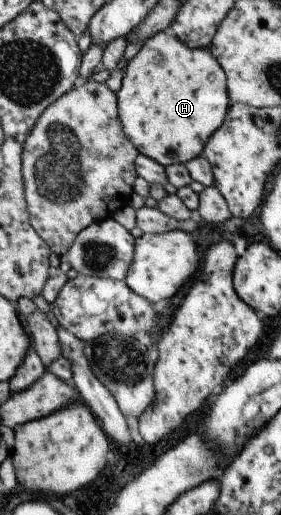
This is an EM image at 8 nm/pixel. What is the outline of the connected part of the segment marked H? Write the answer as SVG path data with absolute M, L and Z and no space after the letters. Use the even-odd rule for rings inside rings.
M167 31L155 33L153 36L146 38L139 52L134 55L132 59L127 61L126 67L123 71L123 80L121 87L115 93L117 97L117 116L120 122L124 135L130 140L130 143L137 149L139 154L152 158L156 163L159 163L163 168L170 164L185 164L194 158L201 155L202 148L206 140L222 125L224 116L228 111L230 101L227 98L227 91L225 86L225 75L222 68L218 65L215 57L210 53L207 48L189 48L181 41L178 41L174 36L170 35Z

